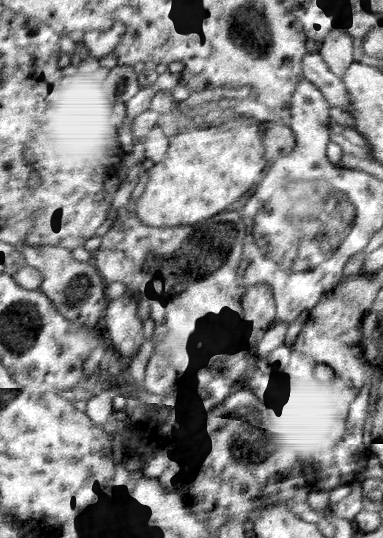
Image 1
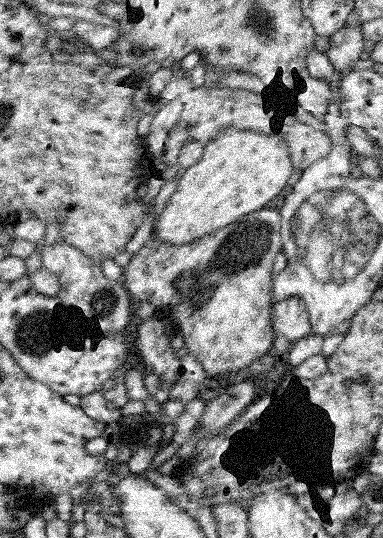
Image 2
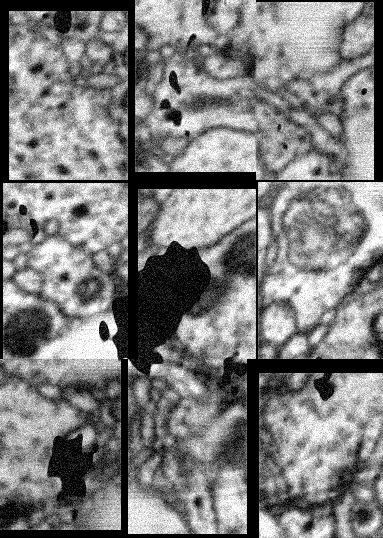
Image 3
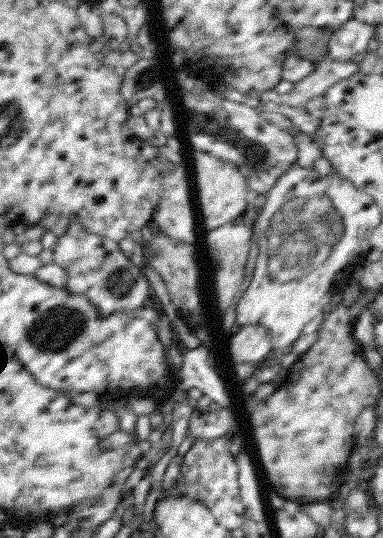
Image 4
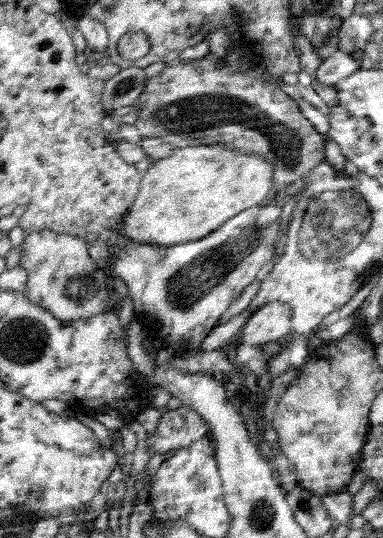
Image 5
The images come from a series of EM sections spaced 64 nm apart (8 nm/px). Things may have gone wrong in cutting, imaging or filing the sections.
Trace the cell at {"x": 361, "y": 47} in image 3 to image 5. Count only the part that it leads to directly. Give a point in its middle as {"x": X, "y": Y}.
{"x": 355, "y": 30}

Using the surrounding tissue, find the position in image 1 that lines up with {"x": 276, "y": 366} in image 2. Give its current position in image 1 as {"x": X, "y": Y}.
{"x": 246, "y": 363}

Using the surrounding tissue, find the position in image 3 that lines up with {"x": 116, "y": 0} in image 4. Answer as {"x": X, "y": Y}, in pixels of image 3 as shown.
{"x": 97, "y": 24}

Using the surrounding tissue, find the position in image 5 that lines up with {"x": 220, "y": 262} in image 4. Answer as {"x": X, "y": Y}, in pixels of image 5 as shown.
{"x": 246, "y": 239}

